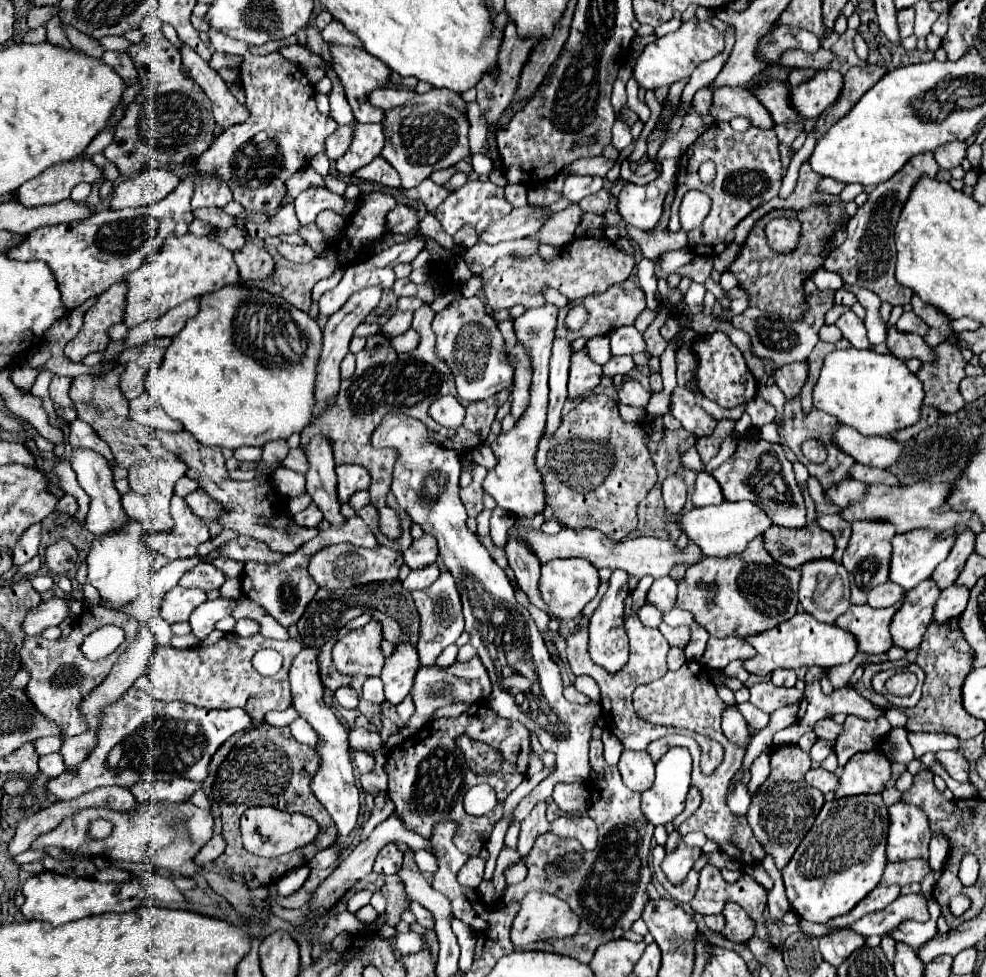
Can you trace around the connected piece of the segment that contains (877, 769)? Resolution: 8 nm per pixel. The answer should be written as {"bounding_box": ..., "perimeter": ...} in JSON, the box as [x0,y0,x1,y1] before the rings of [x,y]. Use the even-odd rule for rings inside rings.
{"bounding_box":[837,750,891,798],"perimeter":[[[879,750],[857,752],[845,766],[839,778],[837,798],[855,794],[877,794],[891,778],[891,764]]]}

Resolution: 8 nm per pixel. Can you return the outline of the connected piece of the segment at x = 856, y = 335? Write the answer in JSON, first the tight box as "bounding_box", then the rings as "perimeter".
{"bounding_box":[835,310,869,348],"perimeter":[[[847,310],[835,324],[839,326],[839,330],[843,332],[843,336],[855,348],[869,348],[869,340],[867,340],[867,334],[865,334],[865,324],[851,310]]]}

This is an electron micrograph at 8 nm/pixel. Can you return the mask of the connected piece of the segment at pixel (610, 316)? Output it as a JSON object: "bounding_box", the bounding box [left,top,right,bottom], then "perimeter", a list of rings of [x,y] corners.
{"bounding_box":[555,278,645,340],"perimeter":[[[631,278],[621,282],[621,284],[613,284],[609,290],[601,292],[601,294],[591,294],[589,296],[589,334],[577,334],[577,336],[571,336],[571,332],[567,332],[563,328],[563,320],[565,320],[565,314],[569,312],[569,308],[573,306],[573,302],[569,302],[565,308],[559,310],[559,322],[557,322],[557,330],[555,330],[555,336],[559,338],[569,338],[569,340],[575,340],[575,338],[595,338],[595,336],[607,336],[611,334],[613,330],[621,328],[621,326],[627,326],[627,324],[633,324],[637,314],[645,308],[645,294],[643,290],[637,286],[637,282],[633,282]]]}

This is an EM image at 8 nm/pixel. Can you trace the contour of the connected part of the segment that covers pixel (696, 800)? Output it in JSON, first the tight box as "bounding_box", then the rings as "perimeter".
{"bounding_box":[673,788,701,828],"perimeter":[[[691,788],[689,794],[687,794],[687,806],[685,806],[685,810],[673,820],[673,826],[679,828],[681,822],[683,822],[685,818],[689,818],[689,814],[693,814],[693,812],[699,808],[699,804],[701,804],[701,794],[697,792],[697,788]]]}

